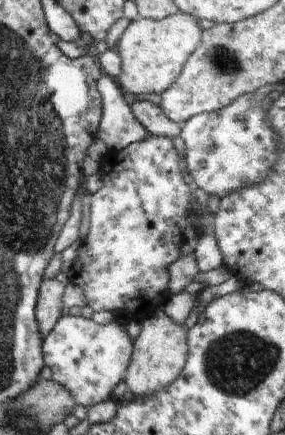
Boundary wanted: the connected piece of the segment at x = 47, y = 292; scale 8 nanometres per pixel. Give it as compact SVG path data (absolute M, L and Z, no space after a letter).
M55 278L42 281L35 312L42 336L49 333L62 316L62 294L65 287Z

